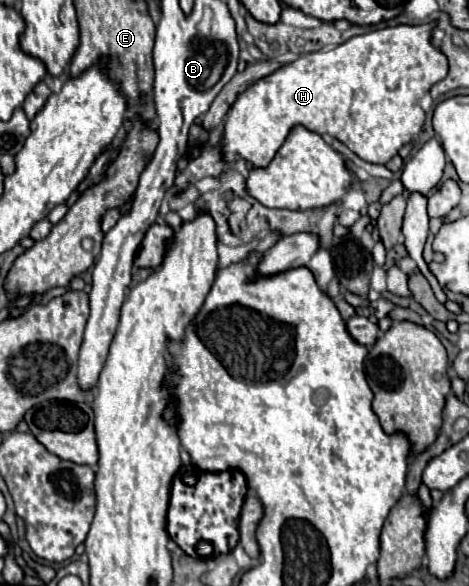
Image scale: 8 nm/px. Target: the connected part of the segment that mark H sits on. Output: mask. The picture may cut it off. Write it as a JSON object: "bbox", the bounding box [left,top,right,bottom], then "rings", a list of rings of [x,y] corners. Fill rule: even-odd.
{"bbox":[224,22,448,168],"rings":[[[436,22],[418,26],[398,24],[354,36],[332,50],[302,54],[274,74],[248,86],[248,90],[242,92],[230,106],[228,120],[224,124],[224,160],[230,164],[238,158],[244,158],[248,166],[264,168],[270,164],[270,160],[286,140],[288,132],[296,124],[302,124],[312,132],[338,138],[366,162],[386,164],[392,156],[398,154],[404,144],[412,142],[412,138],[422,130],[426,114],[420,106],[420,100],[436,82],[440,82],[448,74],[446,56],[432,44],[434,26]]]}

